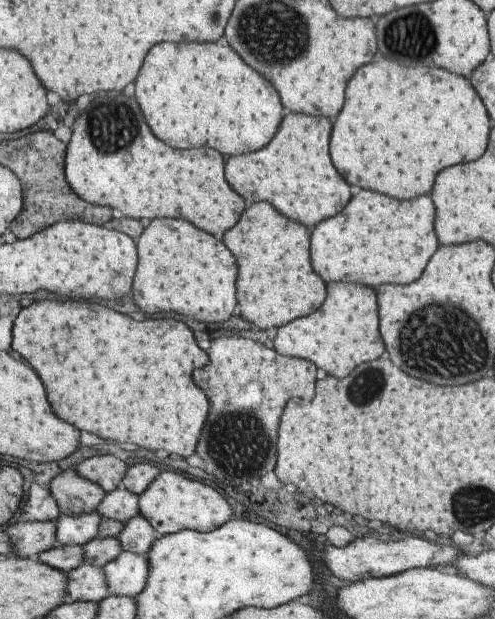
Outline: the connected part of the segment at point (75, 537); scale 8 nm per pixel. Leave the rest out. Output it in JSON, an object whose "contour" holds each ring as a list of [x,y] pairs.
{"contour":[[[98,511],[81,515],[73,514],[71,517],[60,514],[59,519],[55,521],[57,544],[64,546],[87,544],[100,535],[102,518]]]}

